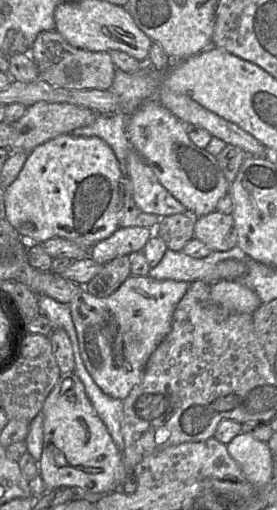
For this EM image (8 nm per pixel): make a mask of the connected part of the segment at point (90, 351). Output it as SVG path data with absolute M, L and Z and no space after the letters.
M131 274L116 291L106 297L95 297L85 290L84 285L80 285L80 290L69 303L71 317L84 365L105 394L124 400L141 381L150 355L171 330L174 310L189 284L187 281L156 280L148 275Z

